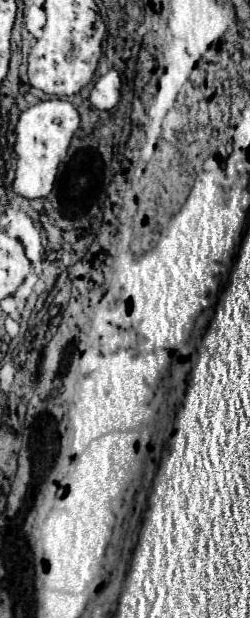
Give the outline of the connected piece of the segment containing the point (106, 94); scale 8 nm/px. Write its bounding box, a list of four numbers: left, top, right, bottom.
[89,69,121,109]

